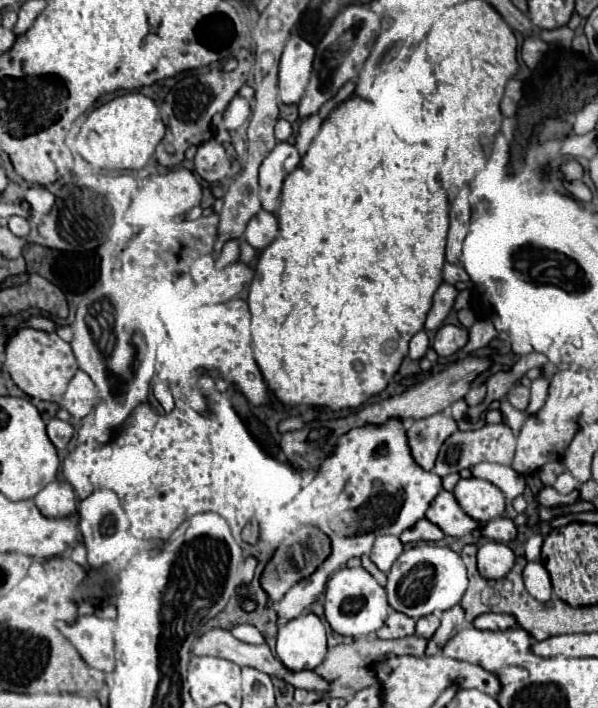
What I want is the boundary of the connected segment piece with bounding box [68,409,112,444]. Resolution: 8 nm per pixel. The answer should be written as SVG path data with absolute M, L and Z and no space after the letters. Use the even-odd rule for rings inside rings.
M94 409L86 415L86 417L83 417L81 420L80 419L74 419L71 418L68 421L72 421L72 425L74 425L74 428L76 429L76 436L72 438L72 440L76 441L78 440L78 444L84 444L87 442L92 443L92 439L103 439L104 442L108 442L110 436L112 433L102 433L102 431L98 431L96 429L96 425L94 425ZM86 419L86 423L84 421ZM80 441L80 442L79 442Z

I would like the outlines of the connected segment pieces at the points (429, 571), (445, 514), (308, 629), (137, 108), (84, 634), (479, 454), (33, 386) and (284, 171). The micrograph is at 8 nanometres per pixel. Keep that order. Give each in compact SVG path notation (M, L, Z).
M416 545L406 549L394 561L394 567L388 573L386 593L388 593L388 603L396 611L406 613L412 619L418 619L434 611L446 611L454 607L456 603L460 603L466 587L468 587L466 565L462 563L456 551L438 545Z
M444 489L430 503L430 507L426 511L426 519L430 519L450 537L464 537L466 533L470 533L474 527L480 525L478 521L468 517L462 511L462 507L458 505L456 497Z
M306 613L278 631L276 655L290 671L316 669L326 655L326 629L318 615Z
M142 93L120 95L94 109L76 137L76 151L98 169L142 169L162 141L164 123L158 107Z
M78 615L74 623L56 621L56 629L78 649L80 657L94 669L114 669L114 623L96 615Z
M502 423L486 425L486 427L476 429L476 431L456 431L454 435L450 435L450 439L446 439L446 443L440 447L434 473L438 477L446 477L450 473L458 473L462 469L474 467L482 461L510 465L512 459L514 459L514 435L512 435L512 431Z
M22 327L16 329L16 333L8 339L6 345L6 359L4 365L12 377L12 381L28 395L34 399L42 401L60 401L66 385L78 371L78 361L72 353L70 343L60 339L56 331L40 331L32 327Z
M278 141L270 155L260 165L260 201L262 209L274 213L280 201L282 183L298 165L298 151L296 145L288 141Z

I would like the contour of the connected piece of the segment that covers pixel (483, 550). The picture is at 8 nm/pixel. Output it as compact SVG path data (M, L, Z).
M488 541L478 549L478 571L486 579L504 579L514 567L516 555L506 543Z

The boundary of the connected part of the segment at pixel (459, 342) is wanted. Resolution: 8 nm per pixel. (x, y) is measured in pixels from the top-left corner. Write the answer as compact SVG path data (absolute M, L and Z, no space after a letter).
M442 325L434 337L434 351L440 357L450 357L468 341L468 331L458 325Z

